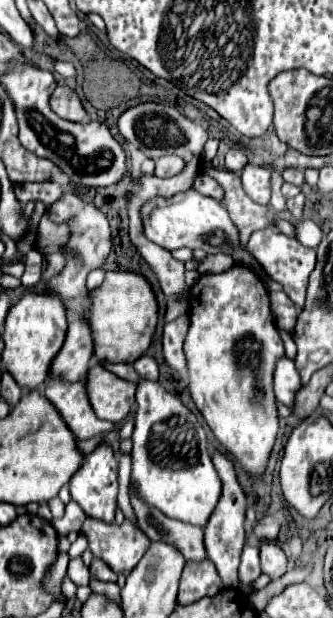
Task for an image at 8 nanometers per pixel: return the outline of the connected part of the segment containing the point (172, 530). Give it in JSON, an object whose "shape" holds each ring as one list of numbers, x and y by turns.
{"shape":[[130,488,130,504,136,514,138,528,154,542,164,540,166,544,172,544,186,560,204,560,204,538,202,528,196,528,192,524,184,524,180,520,172,520,166,514,162,514,158,508,148,506,134,488]]}

